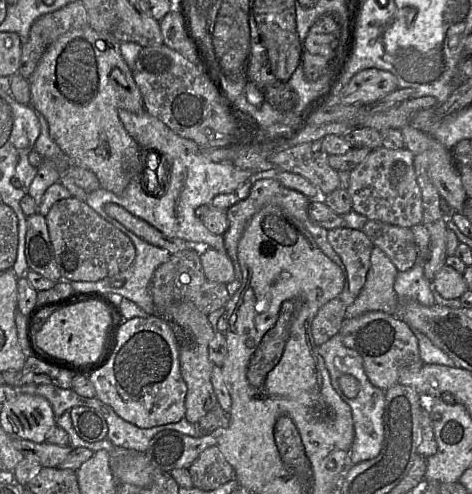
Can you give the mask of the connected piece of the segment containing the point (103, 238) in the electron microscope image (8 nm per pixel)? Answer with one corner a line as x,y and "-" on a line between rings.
76,197
56,202
46,222
62,280
99,281
127,270
135,260
136,250
130,238

